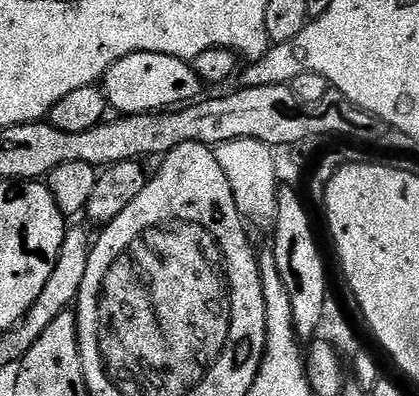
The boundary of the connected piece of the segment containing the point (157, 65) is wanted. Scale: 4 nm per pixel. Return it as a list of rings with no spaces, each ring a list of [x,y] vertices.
[[[133,53],[116,63],[100,82],[107,106],[115,114],[156,113],[170,111],[203,96],[204,83],[196,75],[193,64],[172,55],[159,53]]]

